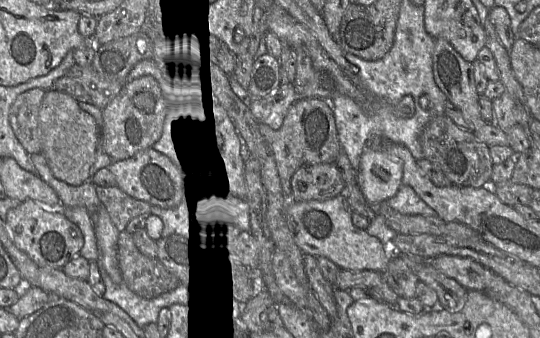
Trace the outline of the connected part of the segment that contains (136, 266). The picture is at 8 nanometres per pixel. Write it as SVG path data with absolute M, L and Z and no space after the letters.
M126 231L118 236L118 260L123 281L141 297L155 298L182 283L157 258L142 254Z

